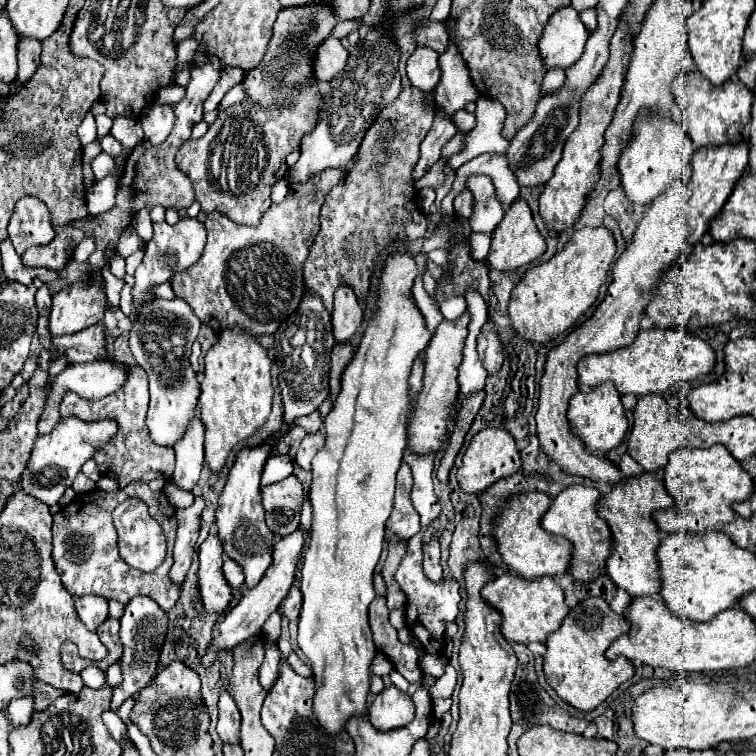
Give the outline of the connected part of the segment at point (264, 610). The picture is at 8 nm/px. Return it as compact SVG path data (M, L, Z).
M297 530L297 532L293 532L293 534L285 536L285 538L281 538L281 540L275 544L275 548L273 548L273 562L271 562L271 566L267 568L267 572L263 574L263 580L261 580L255 588L243 590L241 602L239 602L235 608L231 608L229 614L227 614L221 622L215 624L215 628L213 628L213 644L211 644L211 648L207 650L207 656L203 656L203 664L207 664L207 666L213 664L219 650L231 650L233 646L237 646L237 644L241 644L243 640L247 640L247 638L251 638L251 636L255 636L255 634L261 632L261 626L263 626L263 622L267 620L267 616L277 610L279 602L287 596L287 592L289 592L289 588L291 588L293 570L295 570L297 556L299 556L303 544L305 544L305 536L303 536L301 530Z

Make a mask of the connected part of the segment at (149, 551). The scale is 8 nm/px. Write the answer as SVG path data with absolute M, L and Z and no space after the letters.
M127 498L121 502L113 512L113 524L117 530L117 548L119 556L131 566L141 572L151 572L165 560L165 536L161 532L161 526L149 516L147 506L143 500Z

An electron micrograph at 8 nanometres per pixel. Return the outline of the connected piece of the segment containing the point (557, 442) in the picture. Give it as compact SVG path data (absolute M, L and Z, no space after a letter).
M743 140L743 144L723 144L723 148L699 148L699 150L695 150L695 154L691 158L691 166L693 166L691 178L685 184L671 184L671 188L667 188L667 192L663 192L661 196L657 196L655 202L645 206L643 220L639 222L639 226L635 230L633 242L627 246L627 250L615 262L613 282L607 288L605 300L597 306L593 316L585 324L575 328L559 346L555 346L547 354L545 374L541 378L539 408L537 408L537 414L535 414L537 436L539 436L539 442L541 442L541 448L545 450L545 454L549 458L553 458L567 474L577 474L577 476L583 476L583 478L589 478L589 480L599 480L599 482L605 482L605 484L617 484L617 482L625 480L623 472L615 464L611 464L603 456L589 454L585 450L585 446L579 444L579 438L573 436L573 432L571 432L571 426L567 422L567 404L569 404L569 398L577 392L577 368L575 366L577 366L579 358L583 358L587 354L611 352L611 350L623 348L623 346L627 346L635 340L635 336L639 332L639 320L643 318L645 304L651 300L651 288L655 288L657 282L659 282L659 274L663 274L663 268L671 266L679 258L679 254L689 252L701 240L701 236L709 228L709 222L717 216L717 212L727 202L727 196L733 192L735 182L747 170L747 160L749 160L749 144L745 140Z

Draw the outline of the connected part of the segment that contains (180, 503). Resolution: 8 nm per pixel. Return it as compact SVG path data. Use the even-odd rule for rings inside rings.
M169 480L169 482L165 484L163 492L165 492L167 500L171 502L171 506L175 506L175 508L185 508L185 506L191 506L191 504L193 504L193 494L191 494L191 492L183 492L181 488L177 488L177 486L173 484L173 480Z

